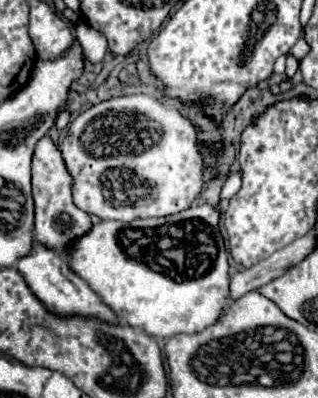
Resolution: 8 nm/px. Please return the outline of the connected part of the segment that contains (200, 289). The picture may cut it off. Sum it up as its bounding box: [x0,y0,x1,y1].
[70,205,230,337]

